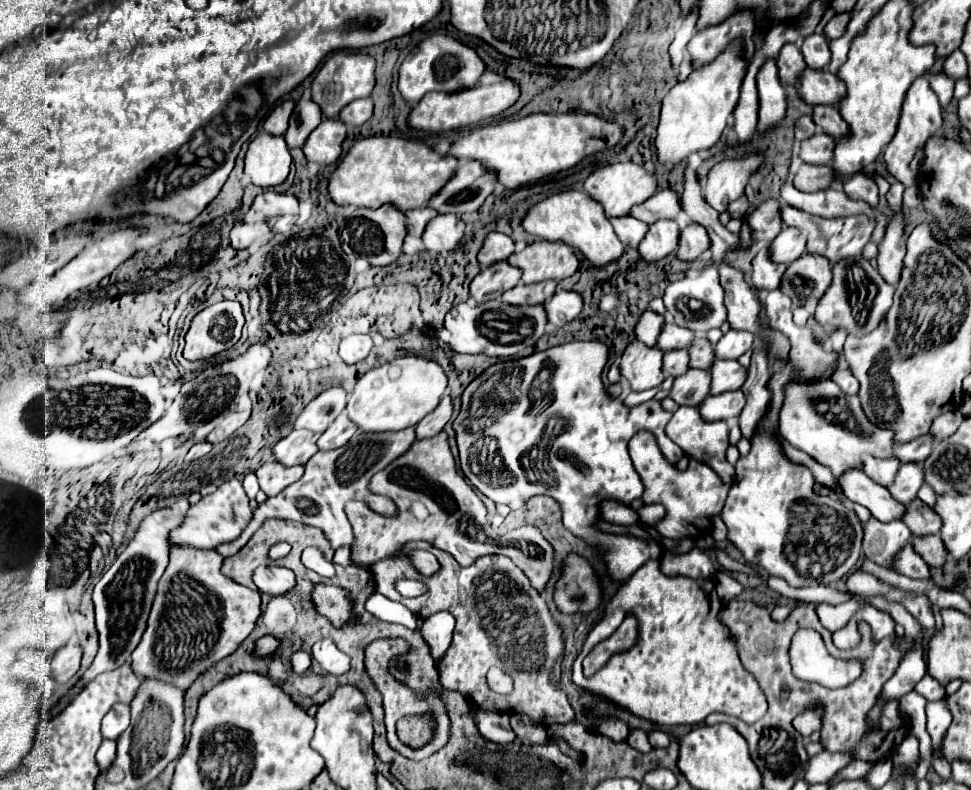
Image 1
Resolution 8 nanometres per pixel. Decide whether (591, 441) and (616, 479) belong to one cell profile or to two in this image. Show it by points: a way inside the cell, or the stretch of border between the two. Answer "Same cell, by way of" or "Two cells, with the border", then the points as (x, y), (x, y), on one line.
Same cell, by way of (587, 458), (618, 465)

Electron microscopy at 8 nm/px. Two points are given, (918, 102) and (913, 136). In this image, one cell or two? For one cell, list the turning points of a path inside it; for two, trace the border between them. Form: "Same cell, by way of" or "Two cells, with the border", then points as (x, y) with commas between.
Same cell, by way of (921, 119)

